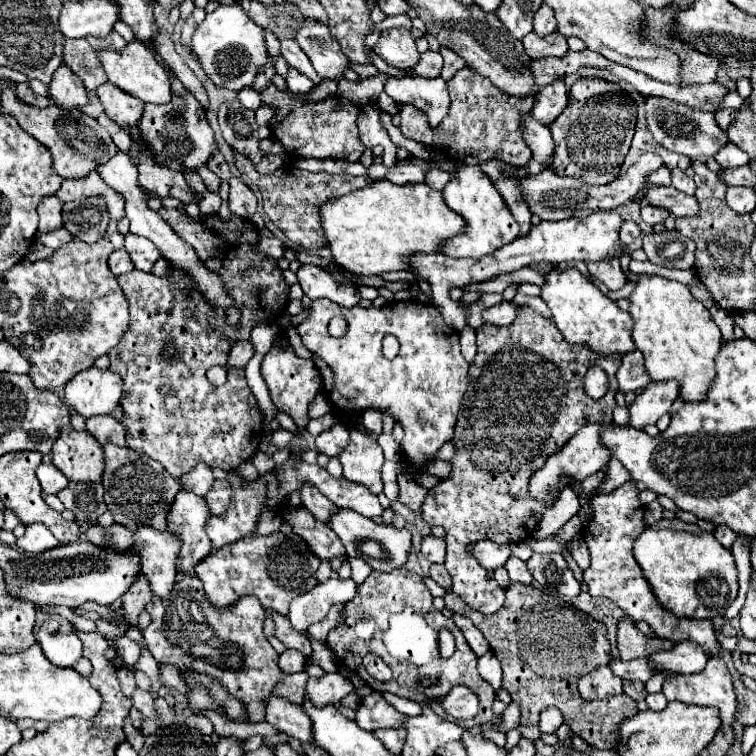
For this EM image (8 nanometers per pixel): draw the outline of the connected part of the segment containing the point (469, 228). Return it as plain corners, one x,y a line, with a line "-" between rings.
461,165
453,173
449,185
445,185
445,189
441,193
443,193
445,203
465,219
465,229
443,243
443,247
441,247
443,255
455,257
455,259
463,259
463,257
477,259
477,257
493,255
497,249
501,249
503,245
517,239
519,225
515,223
513,215
509,213
503,197
499,195
497,187
493,185
493,181
479,167

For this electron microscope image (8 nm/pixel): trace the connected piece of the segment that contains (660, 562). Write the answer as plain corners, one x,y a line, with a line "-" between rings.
645,529
633,543
633,557
659,605
677,617
719,621
737,597
739,585
733,555
713,537
713,533

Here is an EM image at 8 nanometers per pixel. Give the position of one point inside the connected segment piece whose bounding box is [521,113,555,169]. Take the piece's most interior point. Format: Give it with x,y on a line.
537,136

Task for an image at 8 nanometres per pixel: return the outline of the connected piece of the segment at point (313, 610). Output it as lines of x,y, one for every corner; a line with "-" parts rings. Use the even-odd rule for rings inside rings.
329,579
309,593
301,593
301,597
293,599
289,609
289,623
295,631
307,631
309,625
323,621
329,613
331,605
351,601
357,593
357,585
353,579

